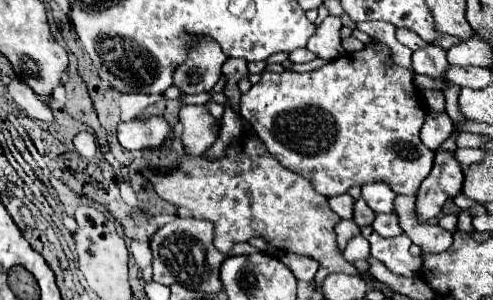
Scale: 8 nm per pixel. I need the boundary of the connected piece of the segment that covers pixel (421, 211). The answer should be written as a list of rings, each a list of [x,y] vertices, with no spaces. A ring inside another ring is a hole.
[[[436,152],[434,168],[422,182],[416,194],[414,214],[420,222],[436,218],[448,198],[460,194],[464,182],[462,166],[454,160],[452,152]]]

